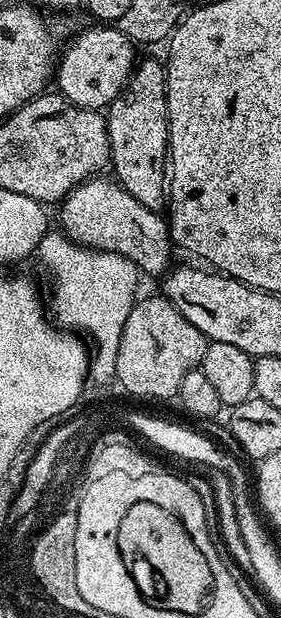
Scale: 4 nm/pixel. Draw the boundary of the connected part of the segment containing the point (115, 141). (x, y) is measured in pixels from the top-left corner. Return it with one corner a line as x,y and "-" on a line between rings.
155,60
138,61
137,67
127,80
127,86
117,99
105,109
109,146
110,167
115,167
114,179
141,206
162,209
165,189
169,184
169,130
167,129
167,73
164,65

